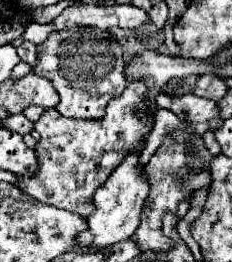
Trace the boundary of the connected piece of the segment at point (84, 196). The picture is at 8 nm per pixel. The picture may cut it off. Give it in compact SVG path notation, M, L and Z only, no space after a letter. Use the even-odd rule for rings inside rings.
M134 82L130 84L122 96L114 98L108 108L106 108L106 116L102 120L70 120L70 118L64 118L60 116L58 110L54 108L48 108L42 118L36 122L36 130L42 134L42 140L36 144L36 152L38 152L38 160L40 160L40 172L38 176L32 176L30 180L22 180L18 178L20 182L20 190L44 204L50 204L50 206L56 206L56 208L64 208L68 212L76 212L80 216L90 216L92 212L92 206L94 206L94 200L92 200L92 194L98 186L102 186L108 176L116 170L116 166L124 160L124 156L128 154L130 148L134 148L142 138L144 134L148 132L146 124L142 120L136 118L134 110L136 108L152 108L154 112L154 106L148 106L144 102L144 96L146 96L146 86L142 82Z

